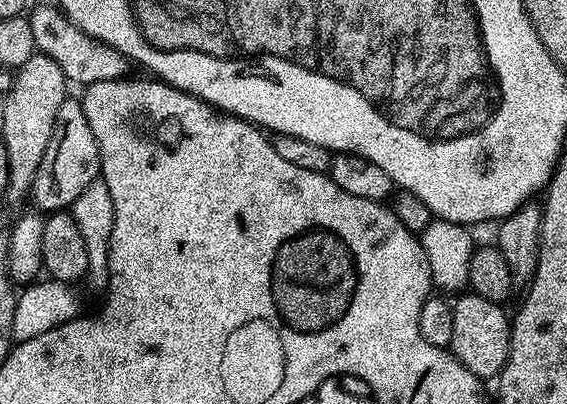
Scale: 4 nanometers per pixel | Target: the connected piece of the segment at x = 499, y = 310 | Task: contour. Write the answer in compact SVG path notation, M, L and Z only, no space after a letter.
M464 292L452 302L454 312L454 336L450 352L459 365L464 366L474 376L482 380L495 379L508 359L508 349L512 339L510 314L498 302L491 302L482 296Z

